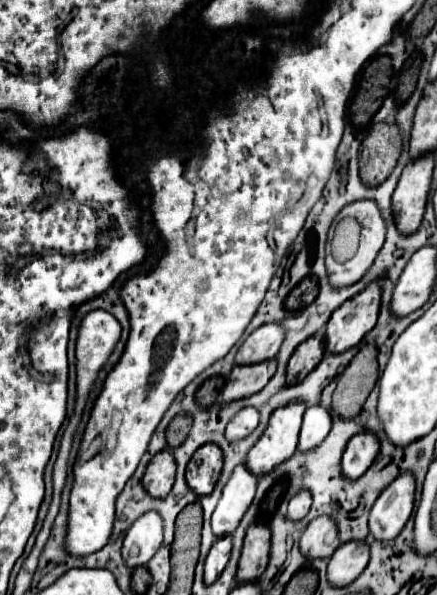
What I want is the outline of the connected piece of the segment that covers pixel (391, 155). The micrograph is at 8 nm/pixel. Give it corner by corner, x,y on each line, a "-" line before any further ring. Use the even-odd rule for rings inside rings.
376,124
364,138
360,148
362,180
368,186
382,184
398,162
402,152
402,136
396,124

